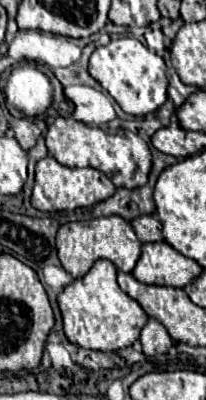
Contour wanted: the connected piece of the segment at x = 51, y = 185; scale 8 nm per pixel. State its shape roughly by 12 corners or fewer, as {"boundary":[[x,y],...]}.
{"boundary":[[36,164],[32,206],[42,212],[98,204],[116,186],[96,168]]}

